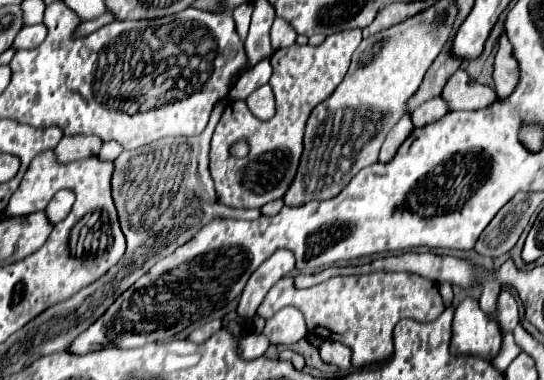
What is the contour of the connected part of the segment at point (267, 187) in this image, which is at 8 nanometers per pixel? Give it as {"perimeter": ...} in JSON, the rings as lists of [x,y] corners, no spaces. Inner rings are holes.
{"perimeter":[[[347,29],[347,31],[341,31],[341,33],[329,35],[317,47],[313,47],[313,45],[291,45],[287,49],[275,51],[273,57],[271,57],[273,75],[269,79],[269,85],[275,93],[277,111],[269,121],[257,119],[247,109],[245,101],[231,101],[225,107],[225,111],[223,111],[223,115],[221,115],[217,127],[215,127],[215,133],[213,133],[213,139],[211,139],[211,153],[209,153],[209,159],[211,159],[209,171],[211,171],[211,177],[215,181],[217,195],[219,195],[221,203],[227,203],[227,205],[237,207],[237,209],[259,209],[265,203],[281,199],[287,193],[287,189],[291,187],[291,183],[295,179],[299,159],[301,159],[301,153],[303,153],[303,135],[305,135],[305,123],[309,119],[309,113],[313,111],[313,107],[323,103],[337,89],[337,85],[343,81],[343,77],[349,69],[351,55],[357,49],[357,45],[361,43],[361,39],[363,39],[361,29]],[[239,139],[247,139],[247,143],[249,143],[249,155],[245,159],[235,159],[229,153],[229,147]]]}

